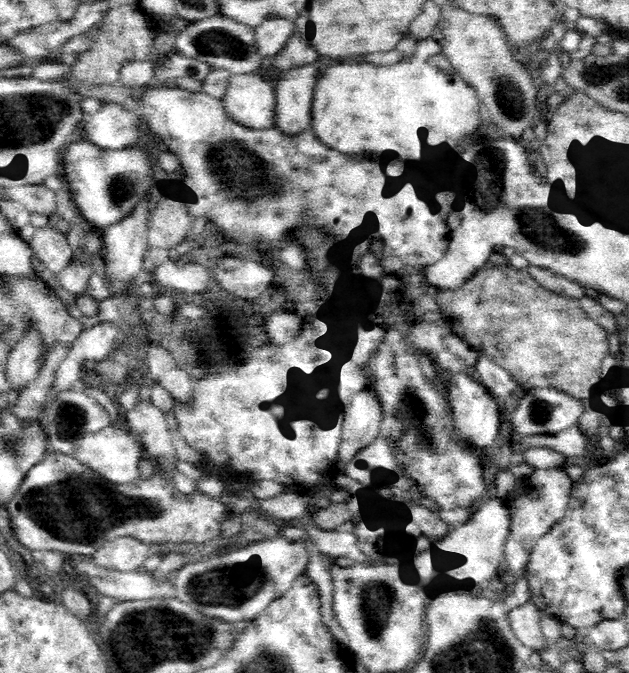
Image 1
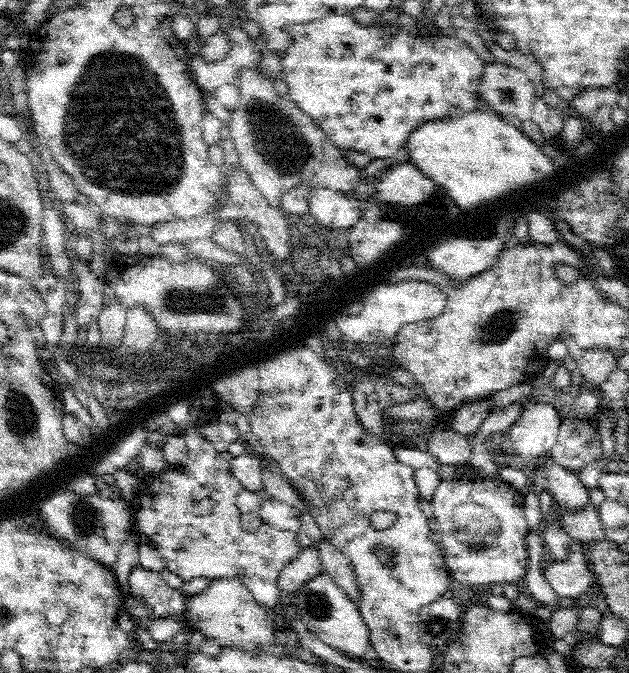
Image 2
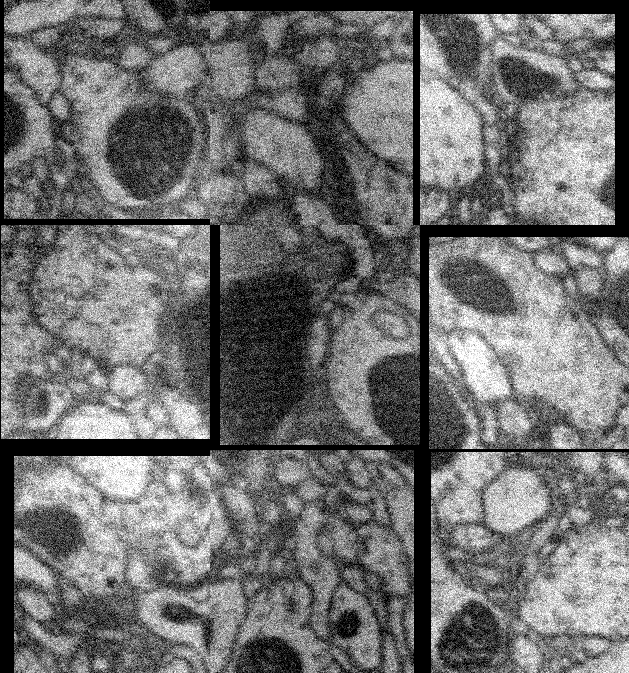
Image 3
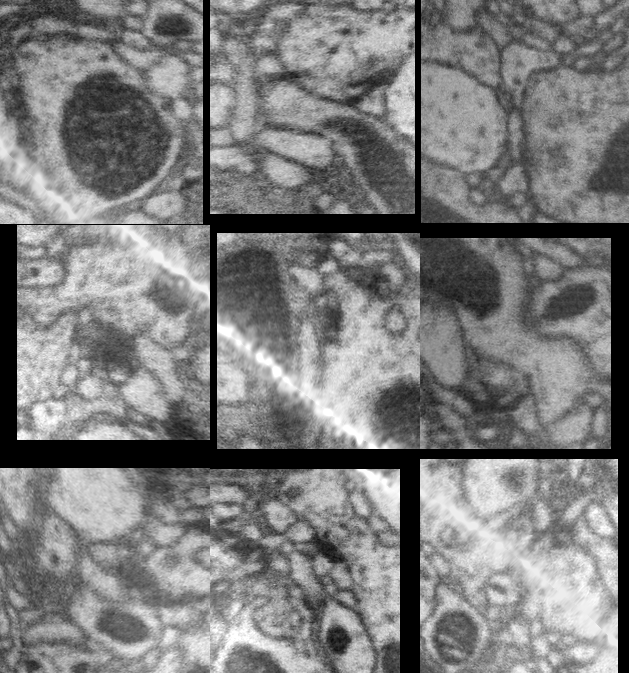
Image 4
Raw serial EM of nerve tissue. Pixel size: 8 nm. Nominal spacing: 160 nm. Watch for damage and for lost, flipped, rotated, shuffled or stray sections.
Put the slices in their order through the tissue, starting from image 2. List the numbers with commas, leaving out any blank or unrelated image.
2, 4, 3, 1

